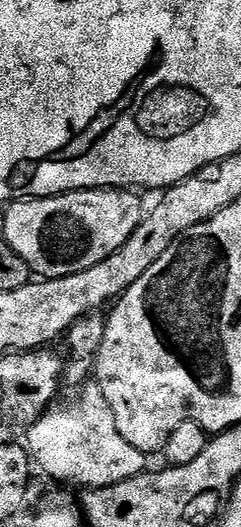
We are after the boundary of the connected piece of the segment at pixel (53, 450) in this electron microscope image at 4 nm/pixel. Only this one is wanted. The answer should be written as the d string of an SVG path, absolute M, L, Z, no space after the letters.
M85 387L80 397L73 404L68 404L65 408L53 407L44 413L26 433L26 444L30 449L30 455L37 465L44 467L44 472L48 476L53 476L56 480L65 480L68 484L81 484L81 489L105 488L111 484L117 484L123 480L129 480L141 475L145 471L145 453L140 452L118 430L118 422L110 402L106 400L99 387Z

